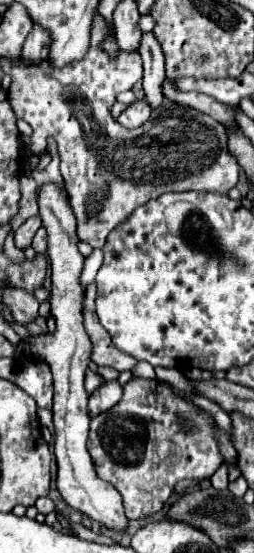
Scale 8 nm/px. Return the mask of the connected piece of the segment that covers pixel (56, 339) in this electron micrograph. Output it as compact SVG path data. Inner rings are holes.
M48 182L38 188L38 208L42 224L48 232L48 258L52 266L52 296L50 296L50 314L56 318L56 330L52 334L42 334L32 338L32 354L38 360L44 360L54 378L54 454L58 462L58 492L74 510L82 512L86 518L102 522L110 530L126 530L128 520L122 508L120 492L98 478L92 458L86 448L88 440L88 392L84 388L86 370L90 364L92 342L88 332L84 330L82 318L82 300L84 286L80 284L80 274L84 266L84 256L78 250L76 236L76 218L70 208L70 202L60 184ZM52 298L56 300L56 314L52 312Z

